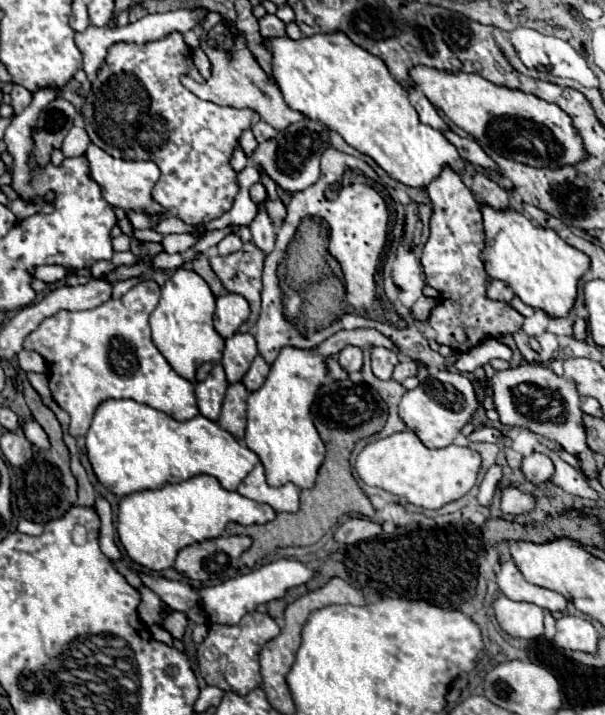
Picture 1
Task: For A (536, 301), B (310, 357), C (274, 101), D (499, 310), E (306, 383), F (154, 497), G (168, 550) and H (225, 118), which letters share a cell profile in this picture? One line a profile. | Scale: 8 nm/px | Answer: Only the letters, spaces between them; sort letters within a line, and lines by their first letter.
A
B E
C
D
F G
H

